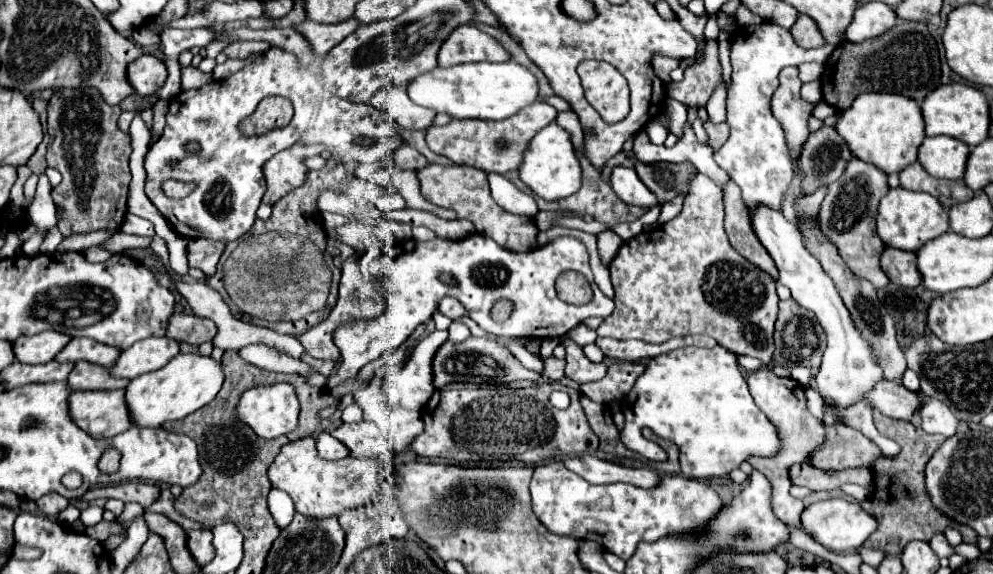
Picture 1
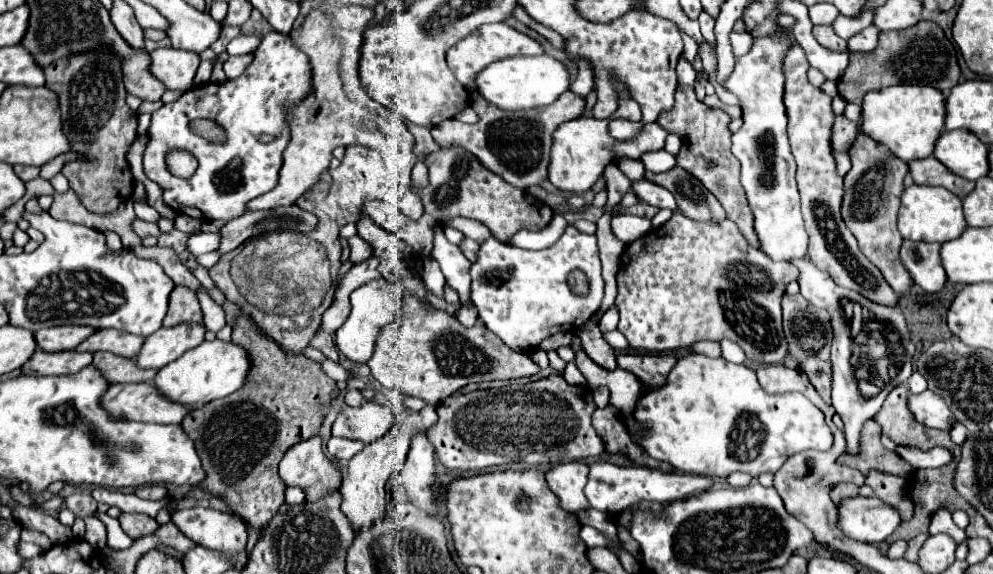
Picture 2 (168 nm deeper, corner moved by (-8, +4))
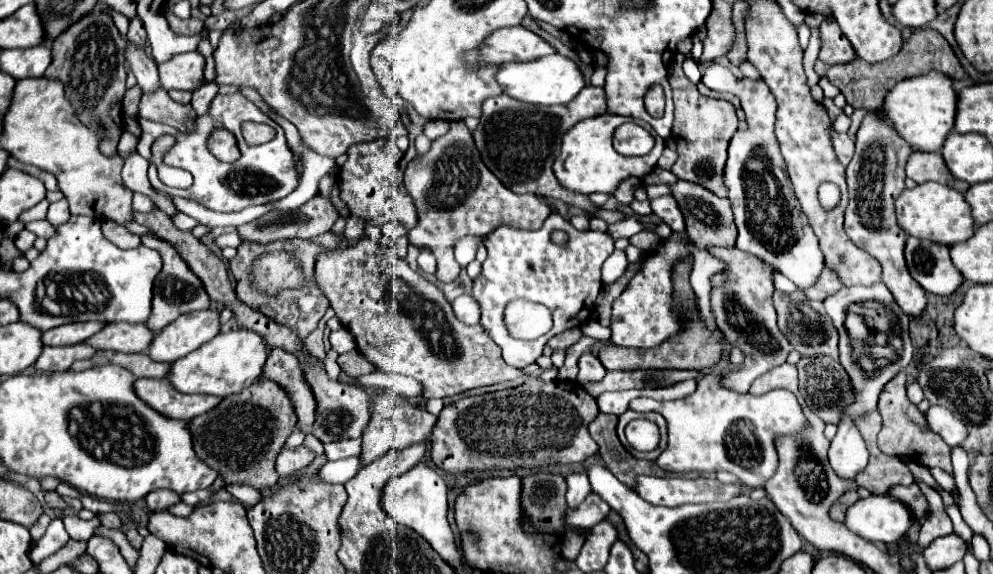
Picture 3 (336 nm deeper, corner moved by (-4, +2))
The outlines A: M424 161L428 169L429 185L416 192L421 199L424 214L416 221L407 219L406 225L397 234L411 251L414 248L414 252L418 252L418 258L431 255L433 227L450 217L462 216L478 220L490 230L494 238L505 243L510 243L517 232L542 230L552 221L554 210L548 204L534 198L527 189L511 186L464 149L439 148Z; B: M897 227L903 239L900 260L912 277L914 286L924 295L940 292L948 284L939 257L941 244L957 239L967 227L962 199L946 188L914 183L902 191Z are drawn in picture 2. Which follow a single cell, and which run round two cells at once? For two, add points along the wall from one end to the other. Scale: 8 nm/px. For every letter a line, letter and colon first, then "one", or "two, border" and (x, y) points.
A: one
B: two, border (903, 239), (938, 242), (940, 244)

